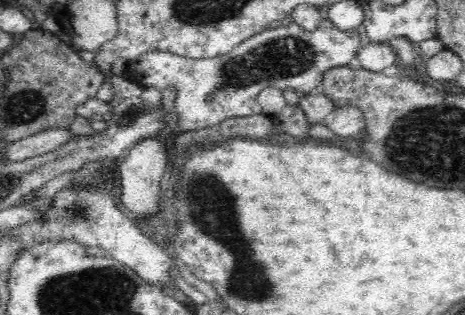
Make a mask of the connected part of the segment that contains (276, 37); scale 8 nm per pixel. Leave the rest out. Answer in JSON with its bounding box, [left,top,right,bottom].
[116,19,360,132]

